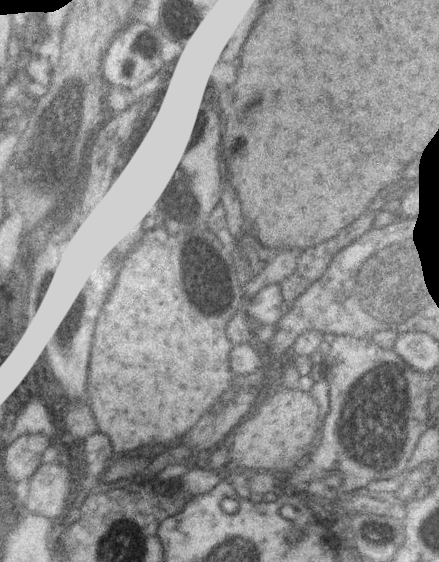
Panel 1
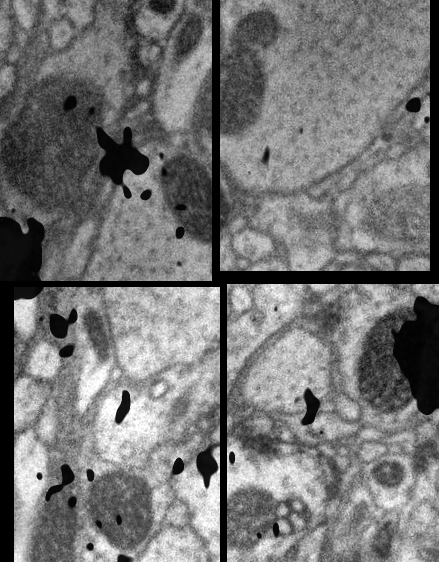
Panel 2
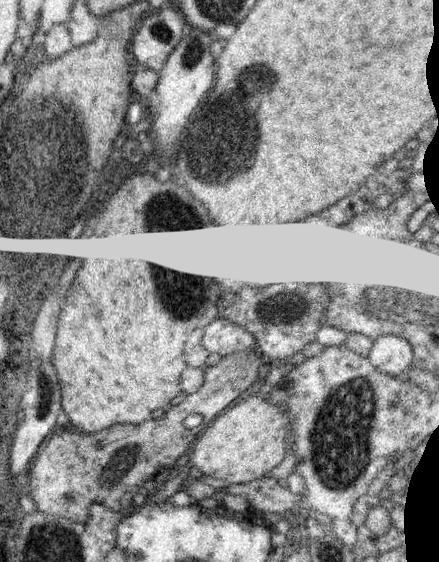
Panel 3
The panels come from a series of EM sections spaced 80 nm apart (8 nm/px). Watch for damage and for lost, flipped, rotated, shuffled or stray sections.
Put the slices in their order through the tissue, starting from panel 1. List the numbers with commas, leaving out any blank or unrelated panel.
1, 2, 3

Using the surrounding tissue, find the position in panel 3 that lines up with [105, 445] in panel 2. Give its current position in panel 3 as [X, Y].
[44, 491]

